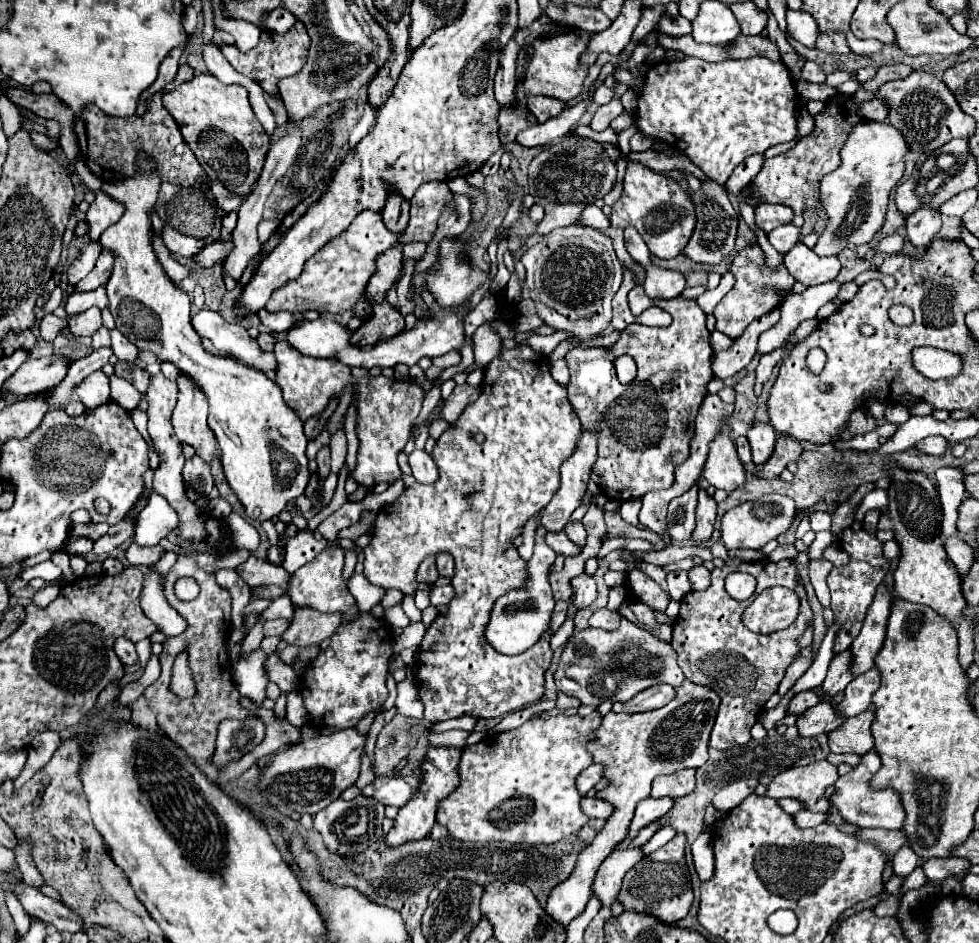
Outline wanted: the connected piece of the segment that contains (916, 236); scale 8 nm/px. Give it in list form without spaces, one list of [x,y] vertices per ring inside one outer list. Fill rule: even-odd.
[[[917,208],[907,216],[907,240],[919,250],[925,248],[941,228],[941,212],[935,208]]]

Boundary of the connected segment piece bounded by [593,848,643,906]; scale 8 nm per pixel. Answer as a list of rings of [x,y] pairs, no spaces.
[[[621,848],[603,860],[593,884],[593,892],[601,898],[603,906],[611,906],[617,900],[625,872],[633,868],[641,858],[641,848]]]

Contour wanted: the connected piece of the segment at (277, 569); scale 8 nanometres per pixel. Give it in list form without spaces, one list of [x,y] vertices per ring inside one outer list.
[[[249,556],[245,564],[237,568],[239,576],[249,584],[249,586],[263,586],[263,584],[275,584],[283,592],[287,592],[287,580],[293,576],[287,572],[283,566],[273,566],[261,558]]]

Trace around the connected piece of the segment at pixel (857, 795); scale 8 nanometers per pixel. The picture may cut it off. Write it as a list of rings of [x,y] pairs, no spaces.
[[[875,750],[867,752],[863,756],[863,760],[859,762],[859,766],[855,766],[849,774],[841,776],[835,782],[835,790],[831,794],[831,802],[833,806],[841,812],[841,816],[851,822],[857,824],[859,828],[891,828],[891,830],[899,830],[903,826],[903,806],[899,804],[899,796],[895,796],[895,792],[889,790],[873,790],[871,788],[871,776],[881,768],[881,760],[879,754]]]

